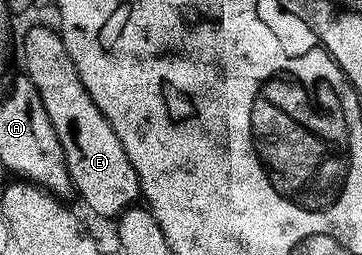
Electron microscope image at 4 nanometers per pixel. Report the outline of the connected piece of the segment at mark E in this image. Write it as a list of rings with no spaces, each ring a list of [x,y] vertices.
[[[55,27],[52,28],[32,28],[24,36],[24,68],[28,80],[34,82],[34,90],[38,90],[38,94],[42,100],[42,106],[46,108],[46,114],[50,116],[50,122],[54,126],[54,130],[58,134],[58,142],[62,142],[62,150],[64,151],[65,162],[68,164],[68,174],[72,179],[72,187],[75,195],[84,199],[84,204],[96,216],[105,216],[109,222],[115,221],[127,209],[133,207],[141,199],[140,179],[134,170],[134,166],[130,162],[130,158],[126,158],[126,150],[122,150],[122,142],[118,142],[118,134],[114,134],[114,126],[110,126],[110,122],[106,122],[106,118],[102,114],[102,110],[98,110],[98,106],[94,102],[94,98],[90,98],[90,94],[86,90],[86,86],[82,82],[82,78],[78,74],[78,70],[74,66],[74,62],[70,58],[70,54],[64,45],[64,39],[60,36],[59,31]]]

